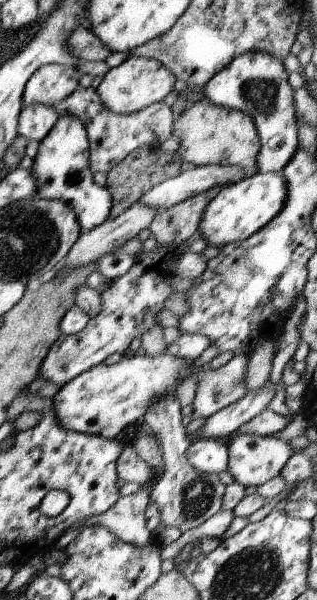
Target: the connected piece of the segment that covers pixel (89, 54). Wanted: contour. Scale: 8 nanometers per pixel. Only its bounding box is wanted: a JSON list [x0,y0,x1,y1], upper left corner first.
[66,26,112,61]

